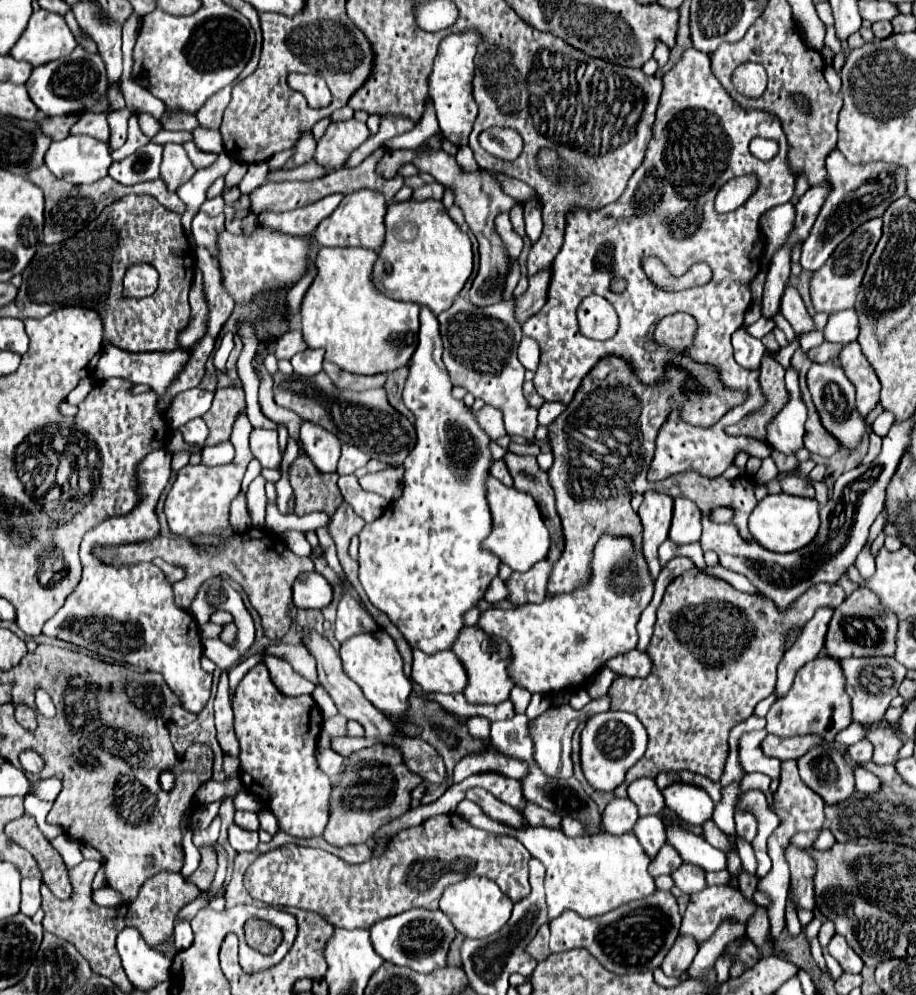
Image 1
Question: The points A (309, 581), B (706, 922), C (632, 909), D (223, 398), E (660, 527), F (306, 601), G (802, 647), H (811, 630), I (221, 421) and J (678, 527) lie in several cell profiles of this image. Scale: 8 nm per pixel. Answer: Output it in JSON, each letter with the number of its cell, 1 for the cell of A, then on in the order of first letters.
{"A":1,"B":2,"C":3,"D":4,"E":5,"F":1,"G":6,"H":6,"I":4,"J":7}

